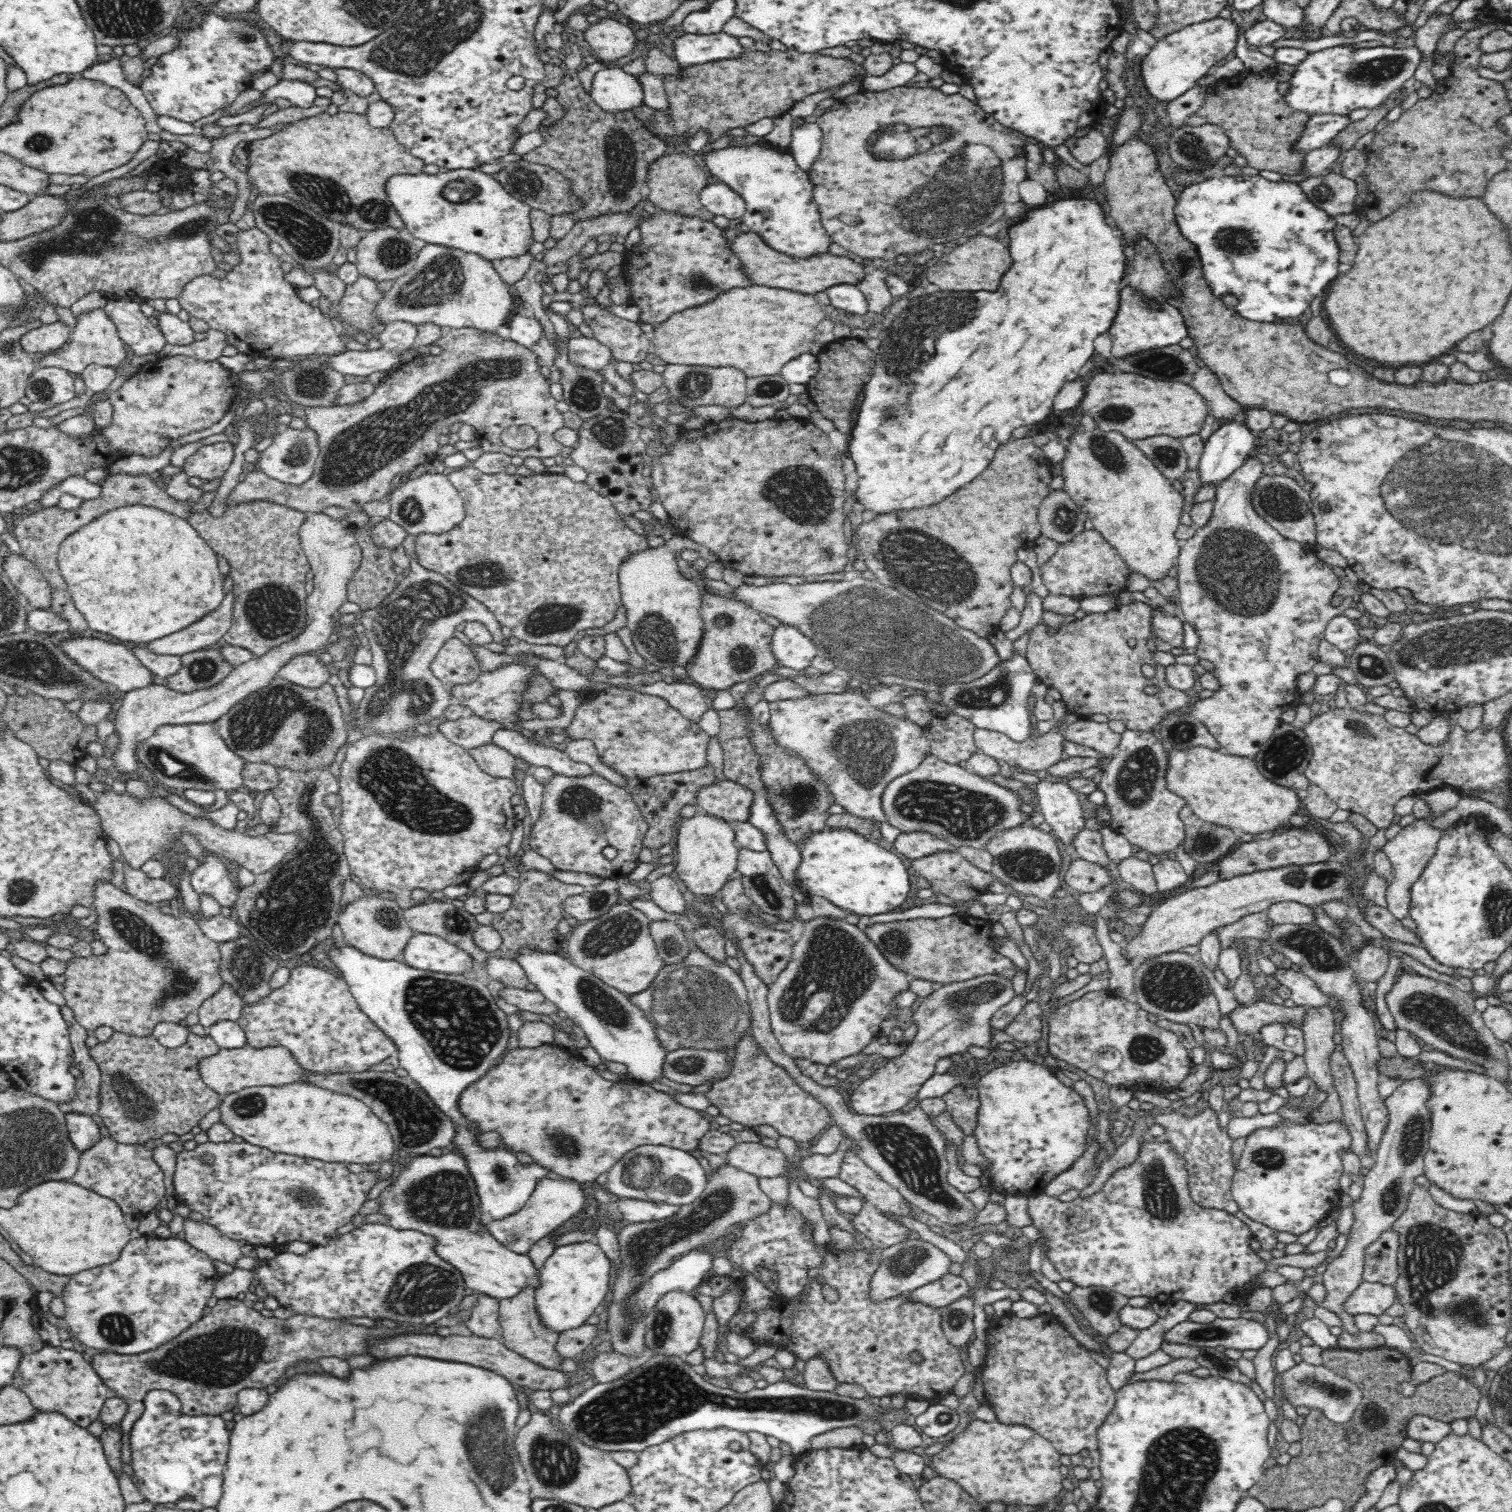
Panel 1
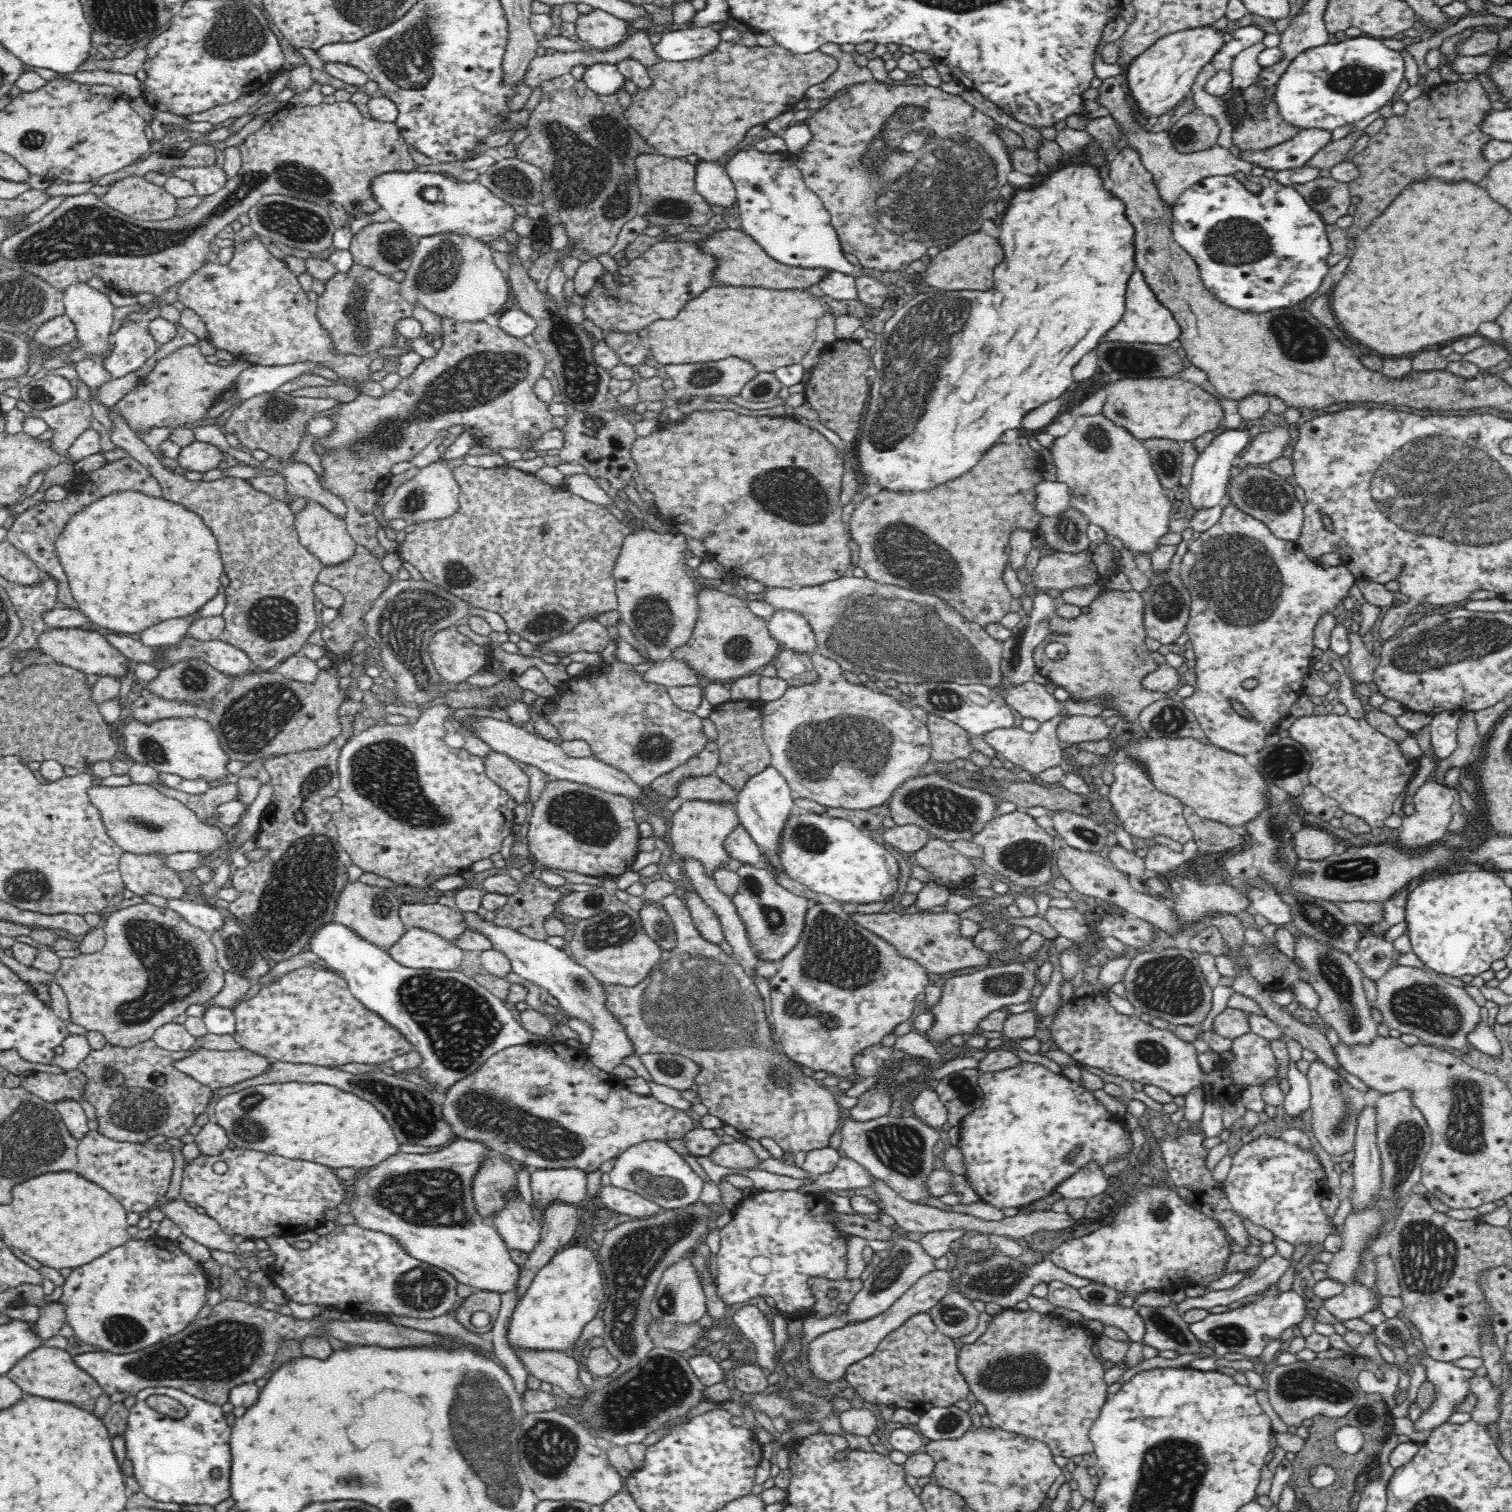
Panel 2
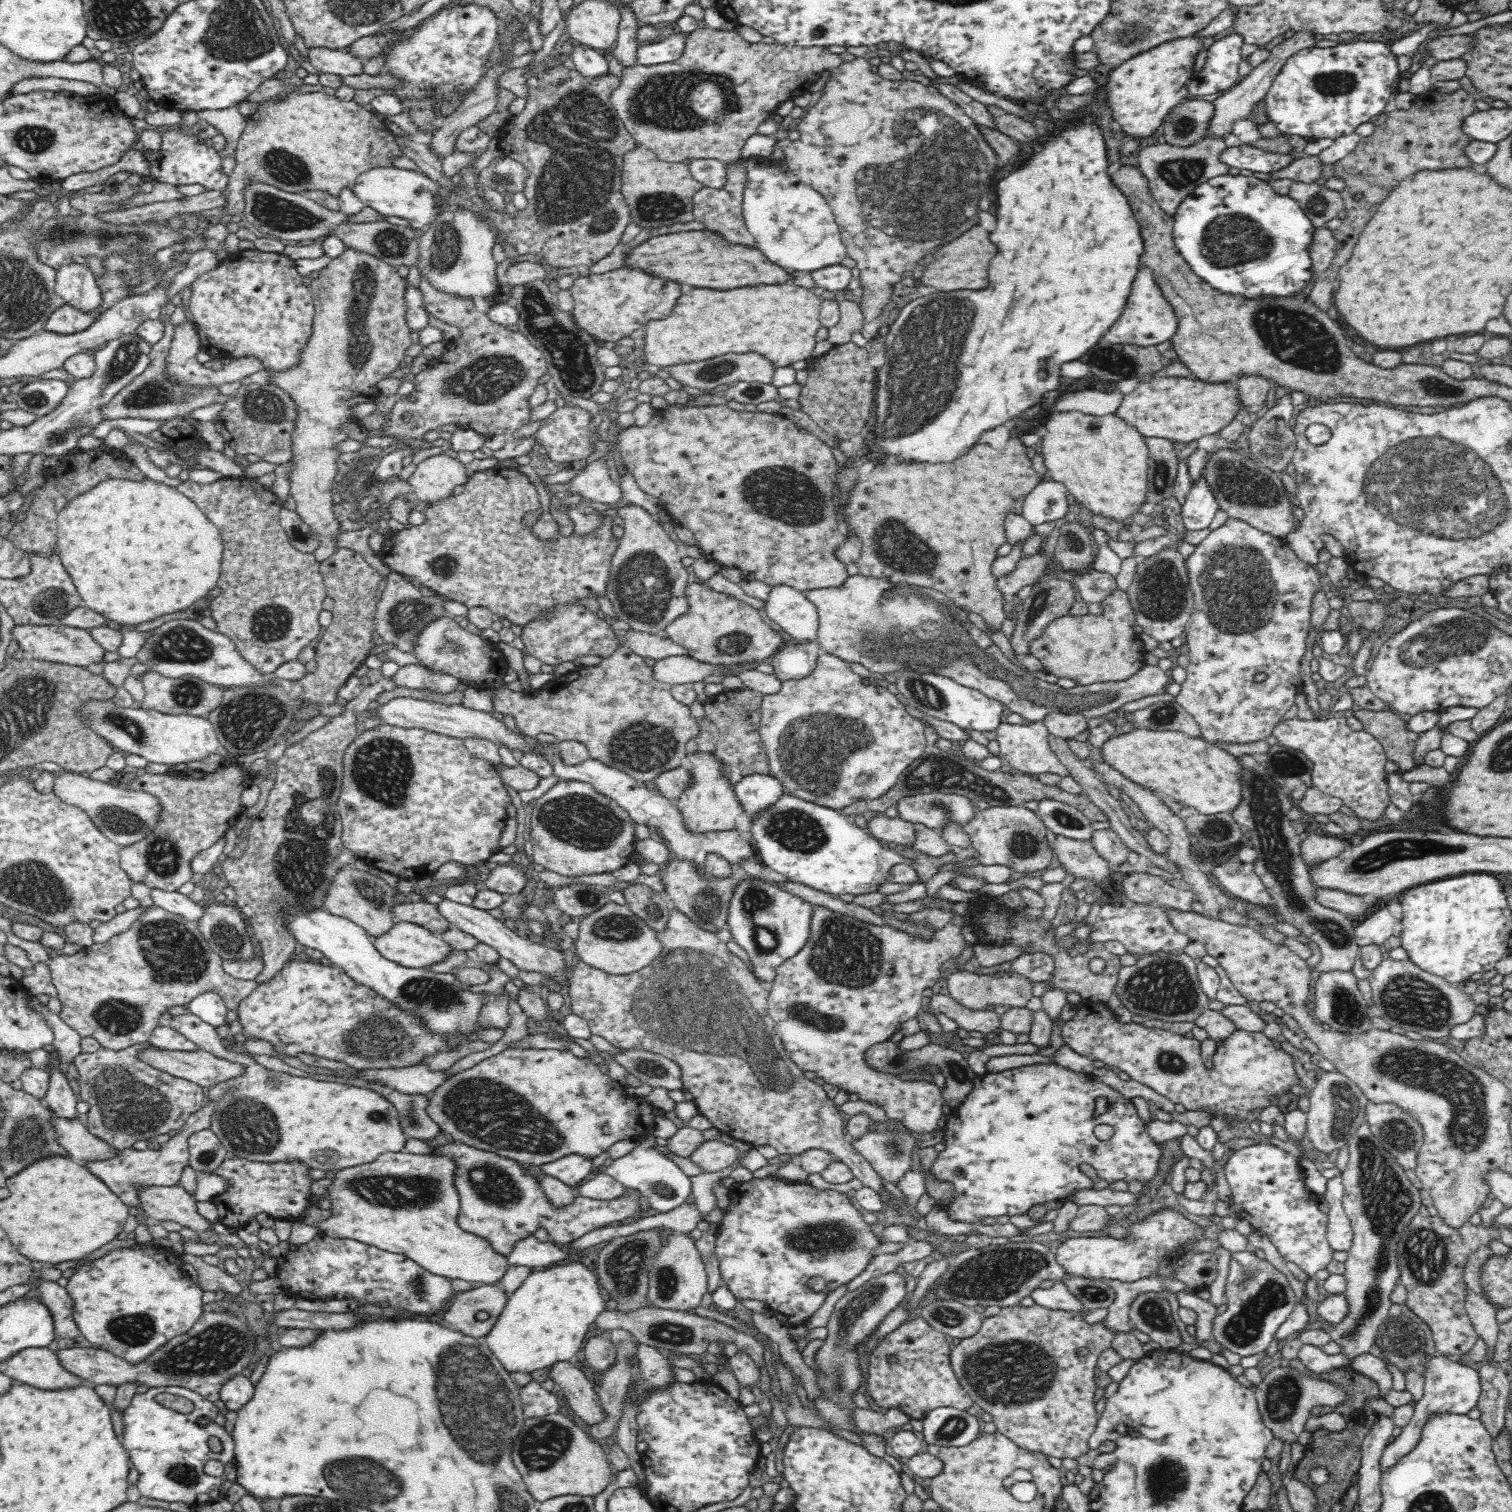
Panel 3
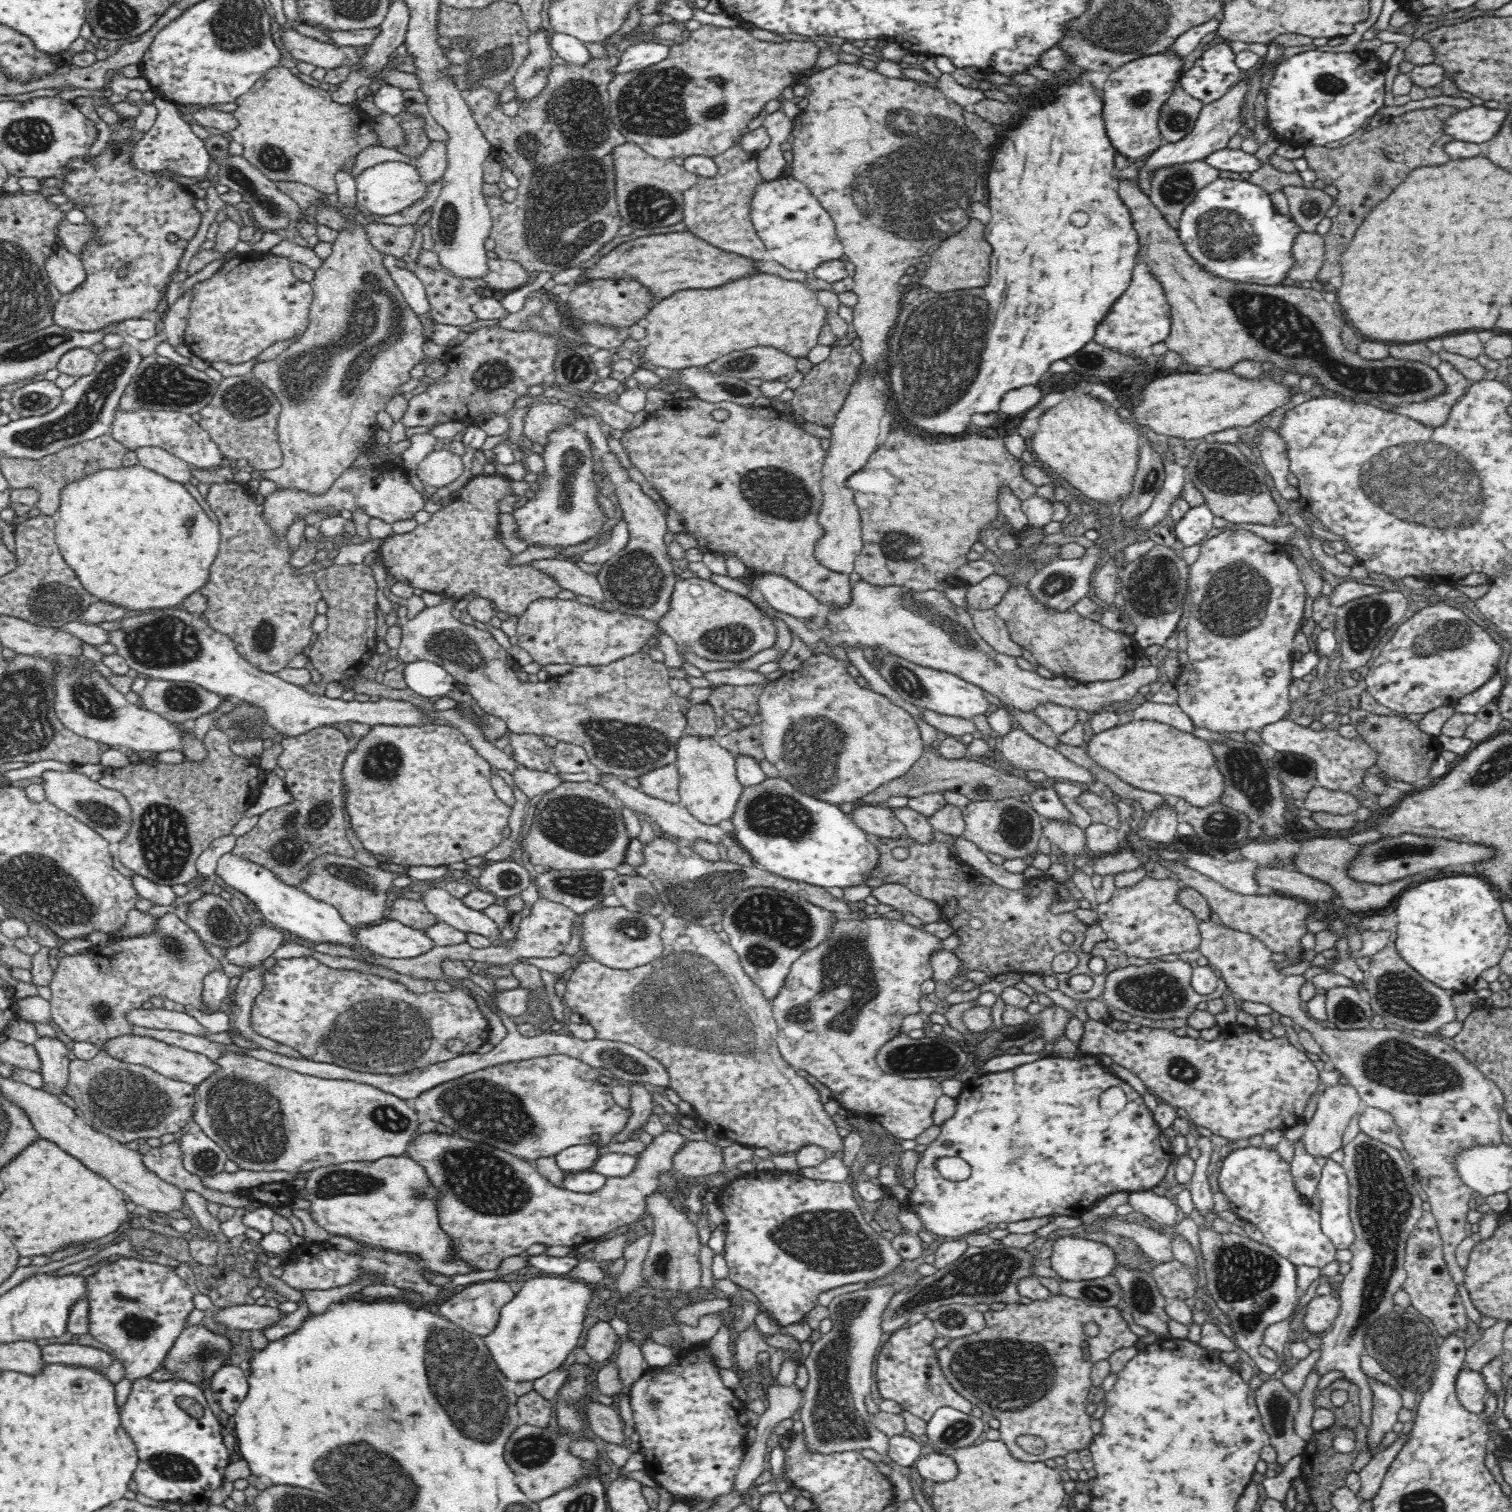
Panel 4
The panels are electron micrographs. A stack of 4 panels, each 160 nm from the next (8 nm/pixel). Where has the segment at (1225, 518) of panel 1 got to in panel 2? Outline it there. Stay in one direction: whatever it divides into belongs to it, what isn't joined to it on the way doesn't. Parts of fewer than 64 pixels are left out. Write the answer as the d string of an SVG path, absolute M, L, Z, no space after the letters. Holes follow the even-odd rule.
M1284 420L1282 424L1275 425L1275 428L1269 432L1260 432L1252 436L1235 464L1237 466L1257 466L1280 458L1285 448L1292 446L1289 445L1292 441L1289 428L1290 424ZM1225 502L1220 520L1188 545L1188 550L1181 559L1179 575L1192 597L1191 611L1185 633L1190 637L1192 650L1196 655L1196 666L1193 668L1194 673L1196 673L1196 684L1193 685L1194 693L1188 698L1182 699L1181 702L1185 705L1185 708L1188 708L1188 711L1196 716L1196 720L1206 733L1208 742L1212 745L1239 755L1259 752L1264 748L1266 736L1275 731L1274 722L1290 715L1291 706L1304 692L1303 680L1312 669L1310 655L1315 647L1313 640L1320 616L1324 612L1331 613L1340 600L1350 596L1349 591L1352 589L1356 577L1344 564L1323 569L1317 561L1313 561L1304 555L1296 541L1282 540L1274 536L1263 522L1240 511L1232 503L1227 504ZM1250 678L1258 680L1258 686L1252 688L1252 690L1246 690L1242 687L1242 683Z

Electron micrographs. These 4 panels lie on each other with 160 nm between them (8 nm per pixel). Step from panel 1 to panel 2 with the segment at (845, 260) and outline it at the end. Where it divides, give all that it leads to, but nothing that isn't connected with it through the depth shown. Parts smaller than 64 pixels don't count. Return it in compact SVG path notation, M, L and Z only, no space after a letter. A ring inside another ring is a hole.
M722 229L706 235L694 245L712 255L716 261L716 268L712 270L715 285L761 287L773 290L799 289L804 291L812 285L818 285L827 275L826 269L791 267L776 262L768 253L748 234L737 229Z

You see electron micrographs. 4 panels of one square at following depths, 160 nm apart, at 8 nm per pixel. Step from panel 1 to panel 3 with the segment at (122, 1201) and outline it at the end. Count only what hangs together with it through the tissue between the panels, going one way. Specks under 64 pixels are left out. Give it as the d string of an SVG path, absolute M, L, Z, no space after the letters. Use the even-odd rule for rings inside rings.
M206 1103L206 1105L197 1110L195 1114L192 1114L184 1127L173 1137L170 1138L165 1144L162 1145L160 1150L134 1150L134 1148L126 1148L122 1150L122 1153L112 1157L108 1160L97 1160L84 1164L104 1181L108 1187L112 1189L112 1192L116 1193L116 1196L120 1197L120 1200L124 1201L124 1204L128 1206L138 1206L138 1189L140 1187L150 1186L178 1186L182 1178L182 1172L184 1168L189 1165L189 1143L188 1140L192 1134L199 1132L200 1130L208 1129L211 1126L212 1114L216 1109L214 1103Z

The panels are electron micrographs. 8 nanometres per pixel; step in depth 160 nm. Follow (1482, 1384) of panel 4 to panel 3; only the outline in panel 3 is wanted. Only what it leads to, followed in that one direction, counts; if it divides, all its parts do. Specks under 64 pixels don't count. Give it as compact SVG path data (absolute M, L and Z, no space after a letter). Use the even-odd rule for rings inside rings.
M1436 1354L1427 1356L1423 1360L1425 1373L1425 1386L1422 1398L1417 1401L1412 1420L1401 1427L1399 1434L1393 1442L1385 1446L1383 1454L1379 1460L1382 1471L1390 1468L1406 1456L1412 1448L1416 1448L1420 1440L1422 1428L1428 1420L1430 1412L1455 1412L1456 1414L1468 1414L1473 1408L1477 1407L1479 1396L1482 1392L1481 1380L1476 1369L1460 1363L1452 1362L1443 1356L1436 1357Z

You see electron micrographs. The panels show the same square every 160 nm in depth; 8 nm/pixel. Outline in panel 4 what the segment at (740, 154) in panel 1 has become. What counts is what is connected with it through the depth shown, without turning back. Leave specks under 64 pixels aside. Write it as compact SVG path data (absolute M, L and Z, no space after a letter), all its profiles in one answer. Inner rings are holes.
M785 174L778 179L764 181L764 184L758 188L758 192L753 195L752 223L758 236L766 245L768 259L780 262L788 270L802 270L802 272L808 273L823 263L839 259L844 253L831 217L802 182Z

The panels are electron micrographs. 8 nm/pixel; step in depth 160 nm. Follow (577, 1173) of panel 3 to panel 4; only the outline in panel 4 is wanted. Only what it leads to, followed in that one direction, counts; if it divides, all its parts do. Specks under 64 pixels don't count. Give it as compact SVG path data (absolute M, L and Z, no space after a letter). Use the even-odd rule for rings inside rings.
M596 1138L589 1144L580 1144L562 1150L555 1155L558 1167L566 1173L592 1170L604 1149L598 1147Z

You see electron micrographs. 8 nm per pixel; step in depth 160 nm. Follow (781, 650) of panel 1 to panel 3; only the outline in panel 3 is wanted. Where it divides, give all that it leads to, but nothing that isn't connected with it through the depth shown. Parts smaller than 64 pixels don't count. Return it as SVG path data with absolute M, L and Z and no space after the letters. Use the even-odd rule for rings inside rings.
M776 584L768 592L765 611L796 642L817 640L818 609L805 592L787 584Z

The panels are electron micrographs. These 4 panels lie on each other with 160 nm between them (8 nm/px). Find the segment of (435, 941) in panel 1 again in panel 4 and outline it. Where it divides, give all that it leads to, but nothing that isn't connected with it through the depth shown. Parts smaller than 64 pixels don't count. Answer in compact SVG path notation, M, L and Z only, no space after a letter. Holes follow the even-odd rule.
M382 920L372 926L354 927L354 935L362 947L390 958L418 956L435 945L424 930L409 927L397 920Z

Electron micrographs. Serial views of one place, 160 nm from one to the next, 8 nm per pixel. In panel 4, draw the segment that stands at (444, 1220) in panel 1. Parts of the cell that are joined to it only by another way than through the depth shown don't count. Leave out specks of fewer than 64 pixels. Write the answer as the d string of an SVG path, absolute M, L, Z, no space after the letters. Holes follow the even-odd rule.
M388 1156L376 1162L344 1162L314 1168L302 1175L306 1180L305 1199L310 1201L308 1211L314 1222L330 1234L338 1234L374 1248L389 1249L396 1253L416 1253L423 1258L425 1268L437 1274L453 1277L456 1274L468 1274L472 1268L466 1261L446 1261L451 1254L451 1240L440 1229L438 1208L434 1202L436 1190L430 1186L424 1168L412 1158Z

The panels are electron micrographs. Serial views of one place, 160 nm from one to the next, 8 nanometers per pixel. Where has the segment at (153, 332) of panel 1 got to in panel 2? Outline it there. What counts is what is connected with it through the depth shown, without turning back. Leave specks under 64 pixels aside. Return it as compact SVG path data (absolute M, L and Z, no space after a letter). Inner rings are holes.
M128 323L121 326L111 349L100 359L104 369L109 372L106 382L122 378L144 366L159 346L148 333L146 324Z

